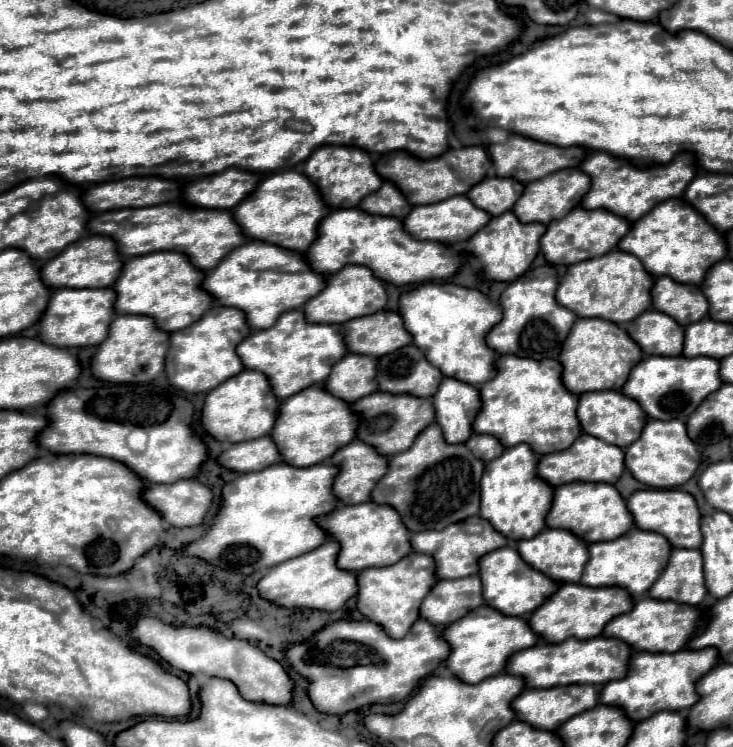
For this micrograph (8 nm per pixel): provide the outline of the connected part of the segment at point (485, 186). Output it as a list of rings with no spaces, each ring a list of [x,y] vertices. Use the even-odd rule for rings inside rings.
[[[490,176],[478,182],[466,196],[474,202],[474,206],[486,210],[490,216],[500,216],[514,208],[518,196],[524,192],[524,184],[514,178]]]

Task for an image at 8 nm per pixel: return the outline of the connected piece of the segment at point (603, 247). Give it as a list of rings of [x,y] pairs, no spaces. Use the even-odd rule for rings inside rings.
[[[578,206],[562,220],[554,220],[548,224],[548,230],[540,240],[540,246],[542,246],[542,252],[548,262],[570,266],[570,264],[582,262],[586,258],[602,256],[602,254],[618,248],[618,240],[622,240],[622,236],[626,236],[626,228],[630,228],[630,222],[622,216],[612,214],[610,210],[602,210],[602,208],[586,210],[586,208]]]

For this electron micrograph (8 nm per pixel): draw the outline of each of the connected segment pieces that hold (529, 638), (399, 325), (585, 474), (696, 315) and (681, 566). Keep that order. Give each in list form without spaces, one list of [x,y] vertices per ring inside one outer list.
[[[480,606],[470,610],[464,618],[444,626],[442,632],[452,648],[452,654],[446,660],[446,664],[460,680],[468,684],[478,684],[478,680],[486,680],[486,676],[498,676],[506,672],[506,664],[510,656],[514,656],[514,652],[526,650],[542,640],[530,628],[526,618],[506,616],[490,606]]]
[[[388,310],[350,320],[340,326],[340,334],[350,352],[368,356],[384,356],[412,344],[412,336],[406,332],[402,316]]]
[[[582,434],[568,450],[546,454],[540,458],[538,464],[538,476],[542,476],[548,484],[562,486],[568,482],[608,482],[616,484],[618,478],[624,474],[626,466],[622,464],[622,448],[614,444],[606,444],[604,440],[598,440],[596,436]]]
[[[668,276],[656,278],[652,300],[656,310],[670,314],[682,326],[690,326],[706,316],[706,300],[702,300],[702,288],[694,284],[678,284]]]
[[[674,548],[666,570],[648,590],[648,594],[656,600],[674,600],[690,606],[702,604],[708,596],[702,552]]]

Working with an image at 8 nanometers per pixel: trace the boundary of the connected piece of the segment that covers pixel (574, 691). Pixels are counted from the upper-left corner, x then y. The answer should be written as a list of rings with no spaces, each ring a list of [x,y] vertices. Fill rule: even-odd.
[[[568,684],[568,686],[554,686],[554,688],[526,688],[514,702],[512,708],[516,710],[518,718],[528,722],[534,728],[558,730],[564,722],[574,718],[576,714],[590,710],[598,704],[598,688],[592,684]]]

